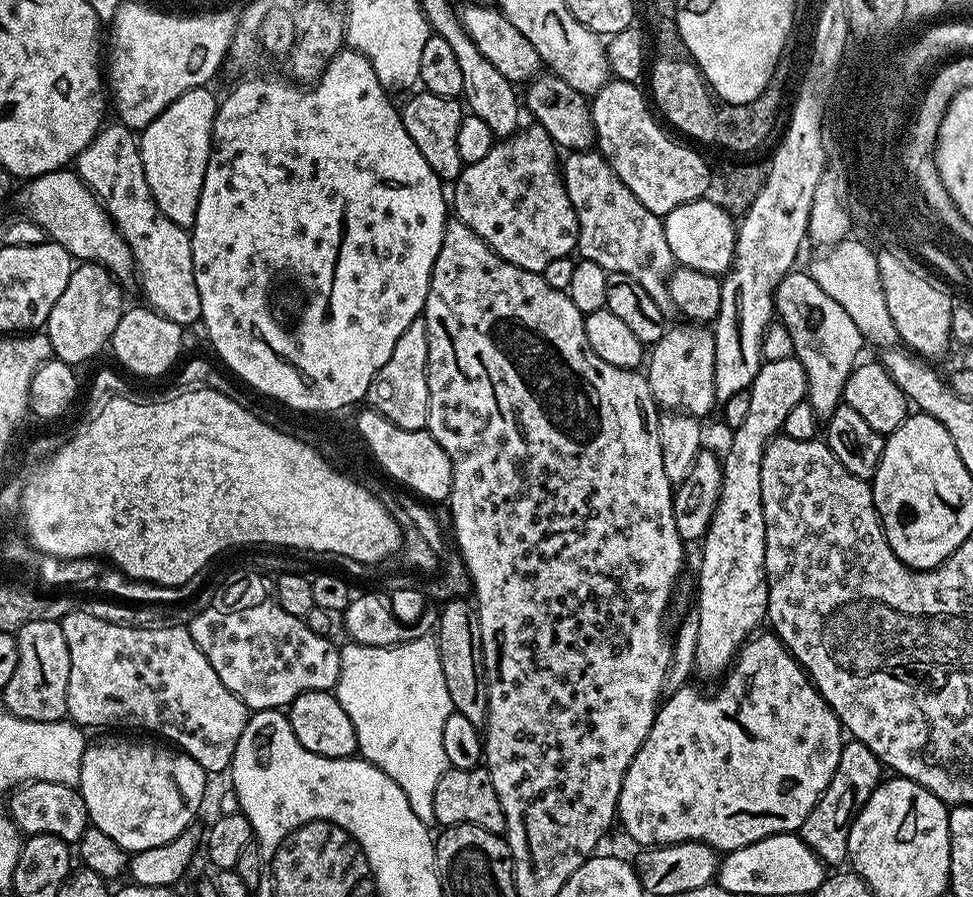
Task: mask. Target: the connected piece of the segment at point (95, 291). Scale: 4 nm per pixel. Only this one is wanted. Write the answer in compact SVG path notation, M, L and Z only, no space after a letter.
M80 262L73 267L70 282L66 282L62 298L54 302L54 310L50 310L46 325L46 334L52 343L52 355L55 359L81 366L87 360L94 359L103 348L105 351L109 347L114 326L118 326L126 310L119 287L121 285L103 264Z

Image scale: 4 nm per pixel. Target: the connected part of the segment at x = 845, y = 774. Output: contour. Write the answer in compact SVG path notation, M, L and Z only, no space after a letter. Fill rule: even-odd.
M853 739L845 743L830 786L826 786L814 810L810 810L806 822L802 822L798 833L825 865L840 866L843 865L840 863L848 860L848 839L852 824L862 806L866 806L870 794L874 794L874 790L881 784L880 772L882 773L882 765L870 746L862 746L862 742Z

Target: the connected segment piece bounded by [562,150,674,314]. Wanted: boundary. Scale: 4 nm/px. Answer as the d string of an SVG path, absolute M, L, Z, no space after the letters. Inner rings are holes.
M599 151L568 152L562 160L562 175L566 194L578 218L579 255L590 262L598 262L608 273L626 274L658 302L664 313L673 311L668 278L672 275L674 261L670 242L666 242L664 222L654 215L614 174Z

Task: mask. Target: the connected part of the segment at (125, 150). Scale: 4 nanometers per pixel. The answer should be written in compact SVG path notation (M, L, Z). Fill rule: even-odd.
M119 122L105 123L90 146L76 157L74 170L88 183L122 238L126 238L134 254L140 288L148 299L147 307L181 326L197 323L202 314L202 298L198 298L198 286L194 283L192 238L189 229L170 222L158 210L142 170L140 145L133 129Z

